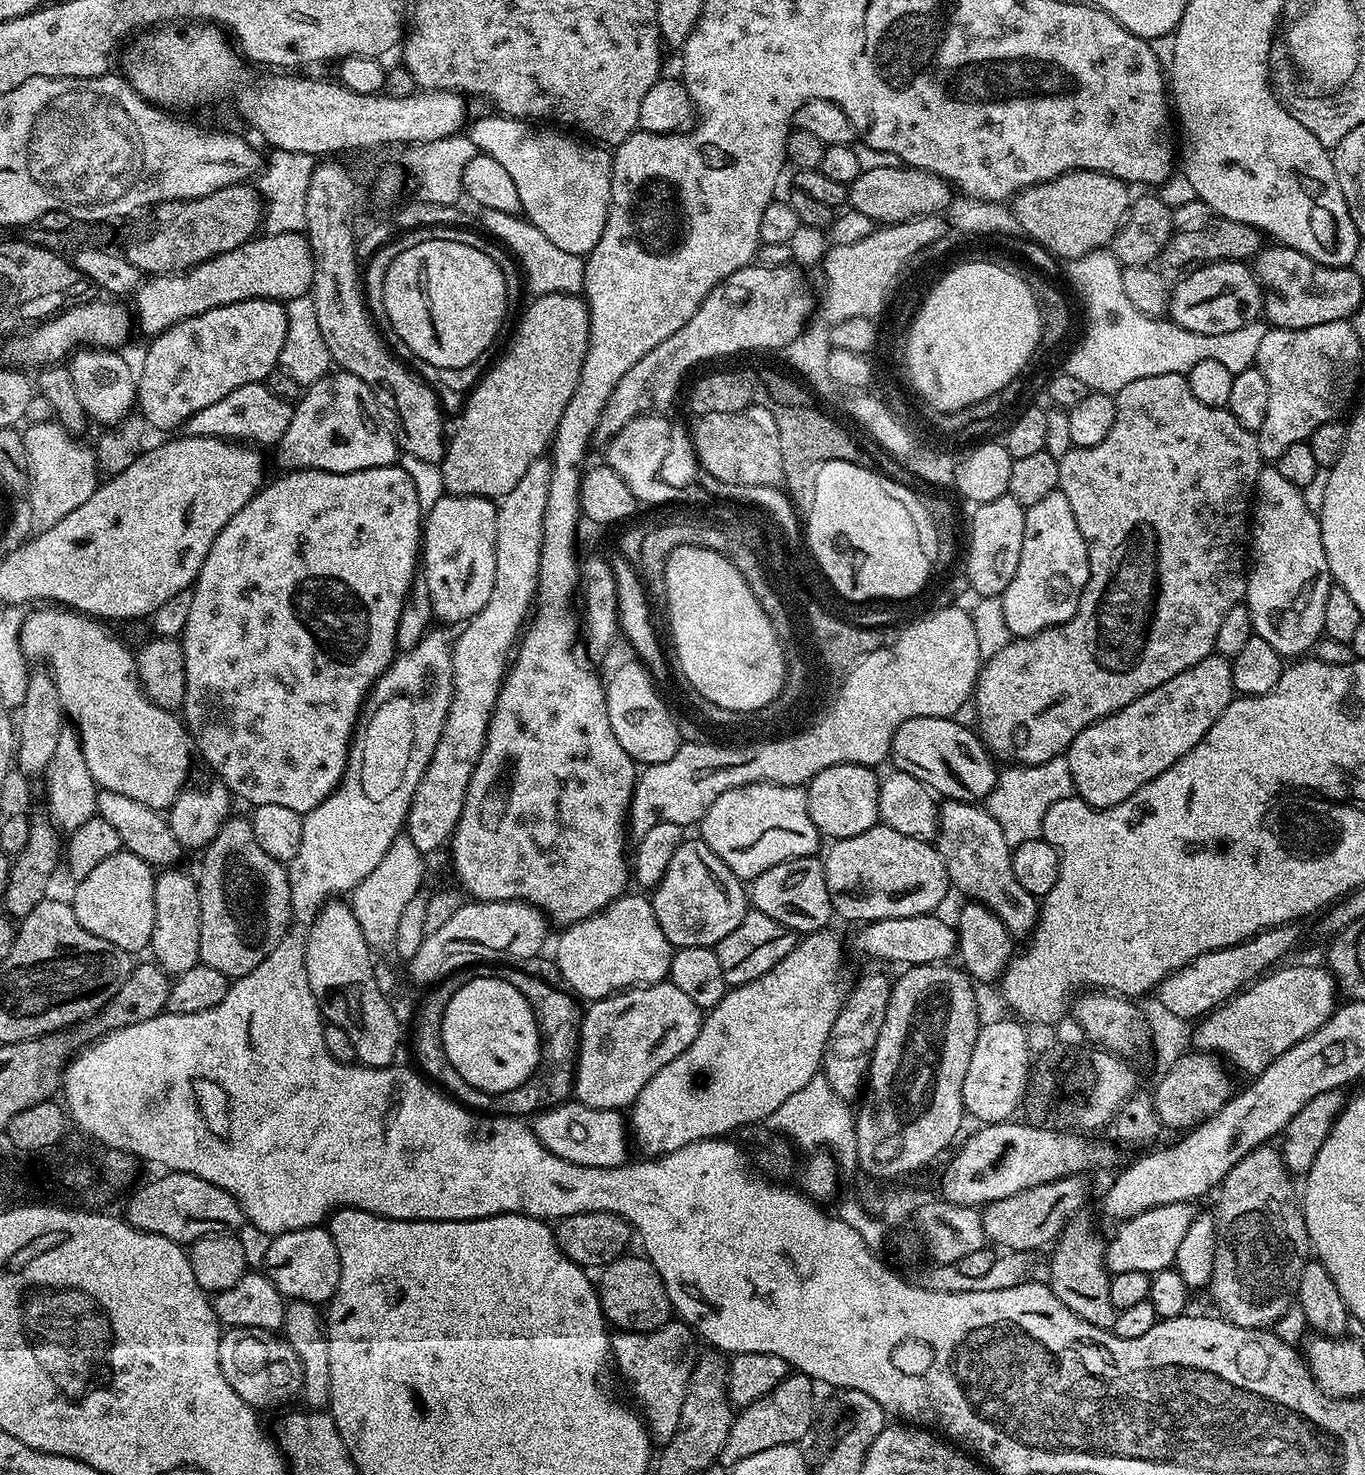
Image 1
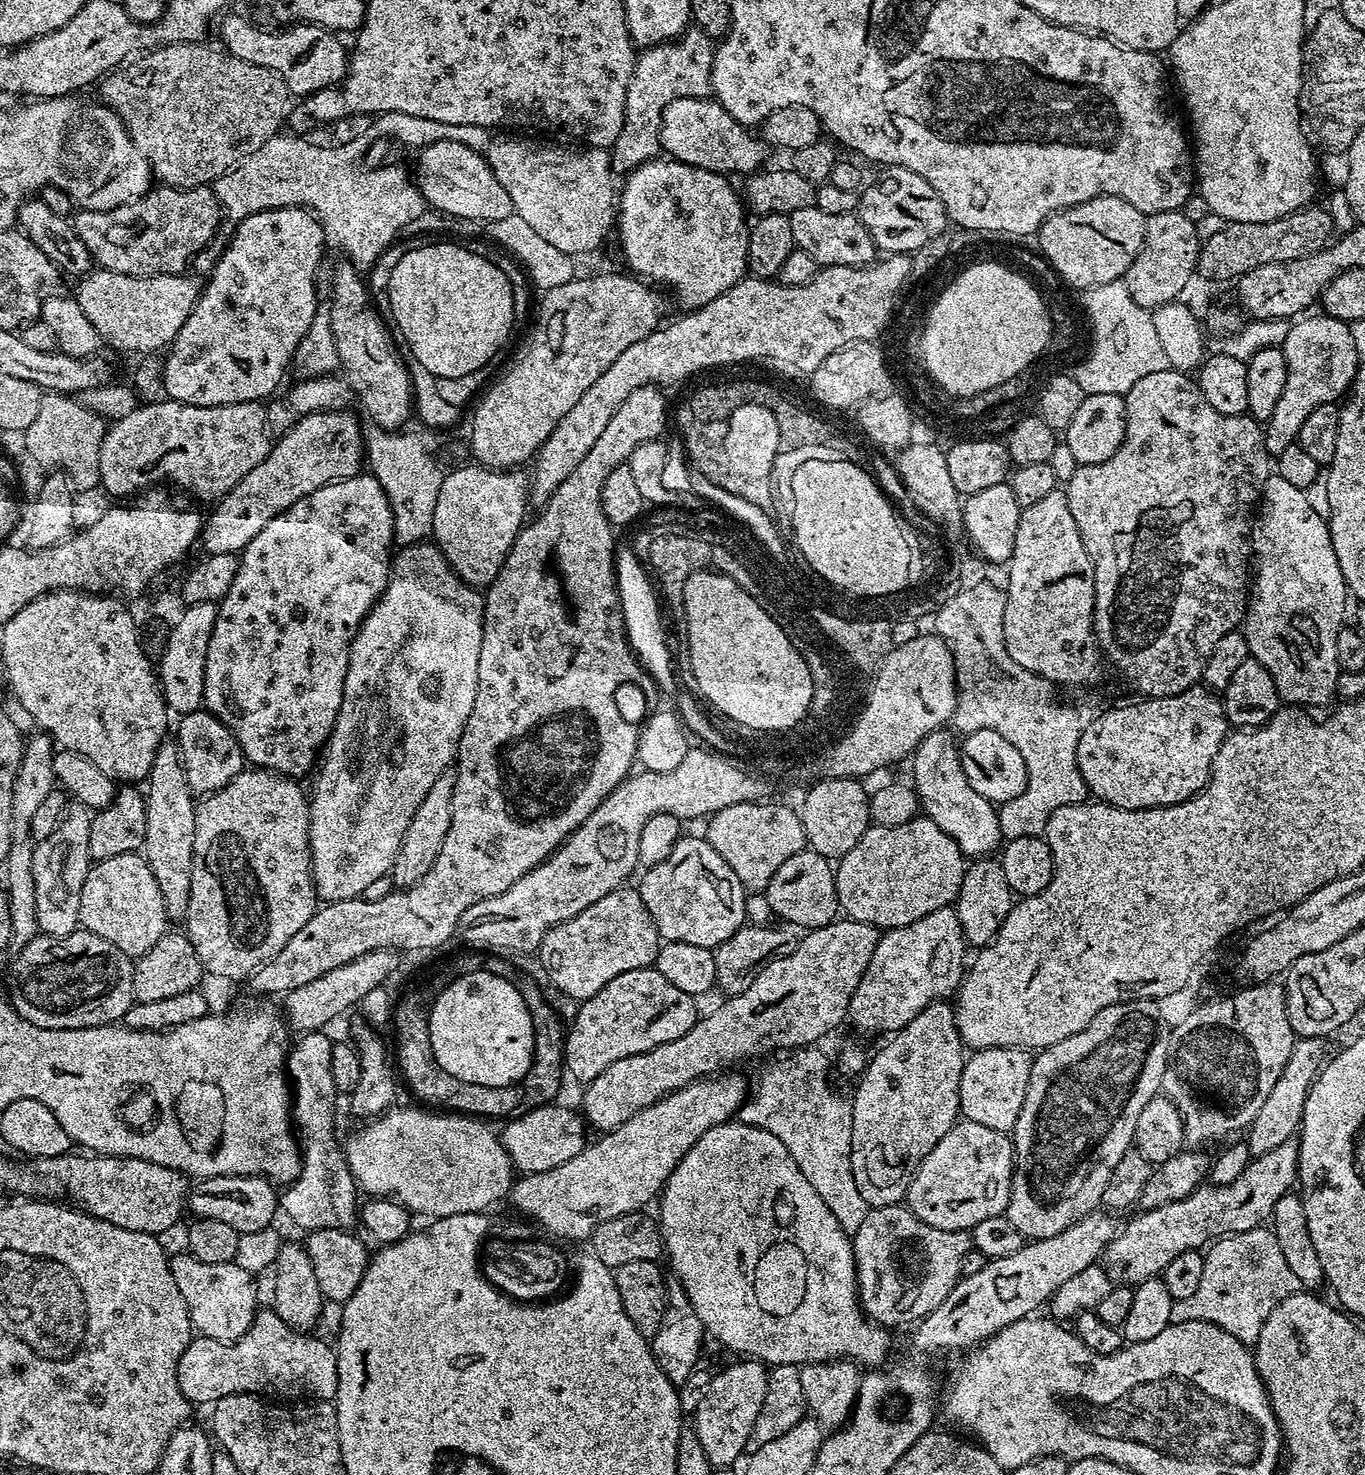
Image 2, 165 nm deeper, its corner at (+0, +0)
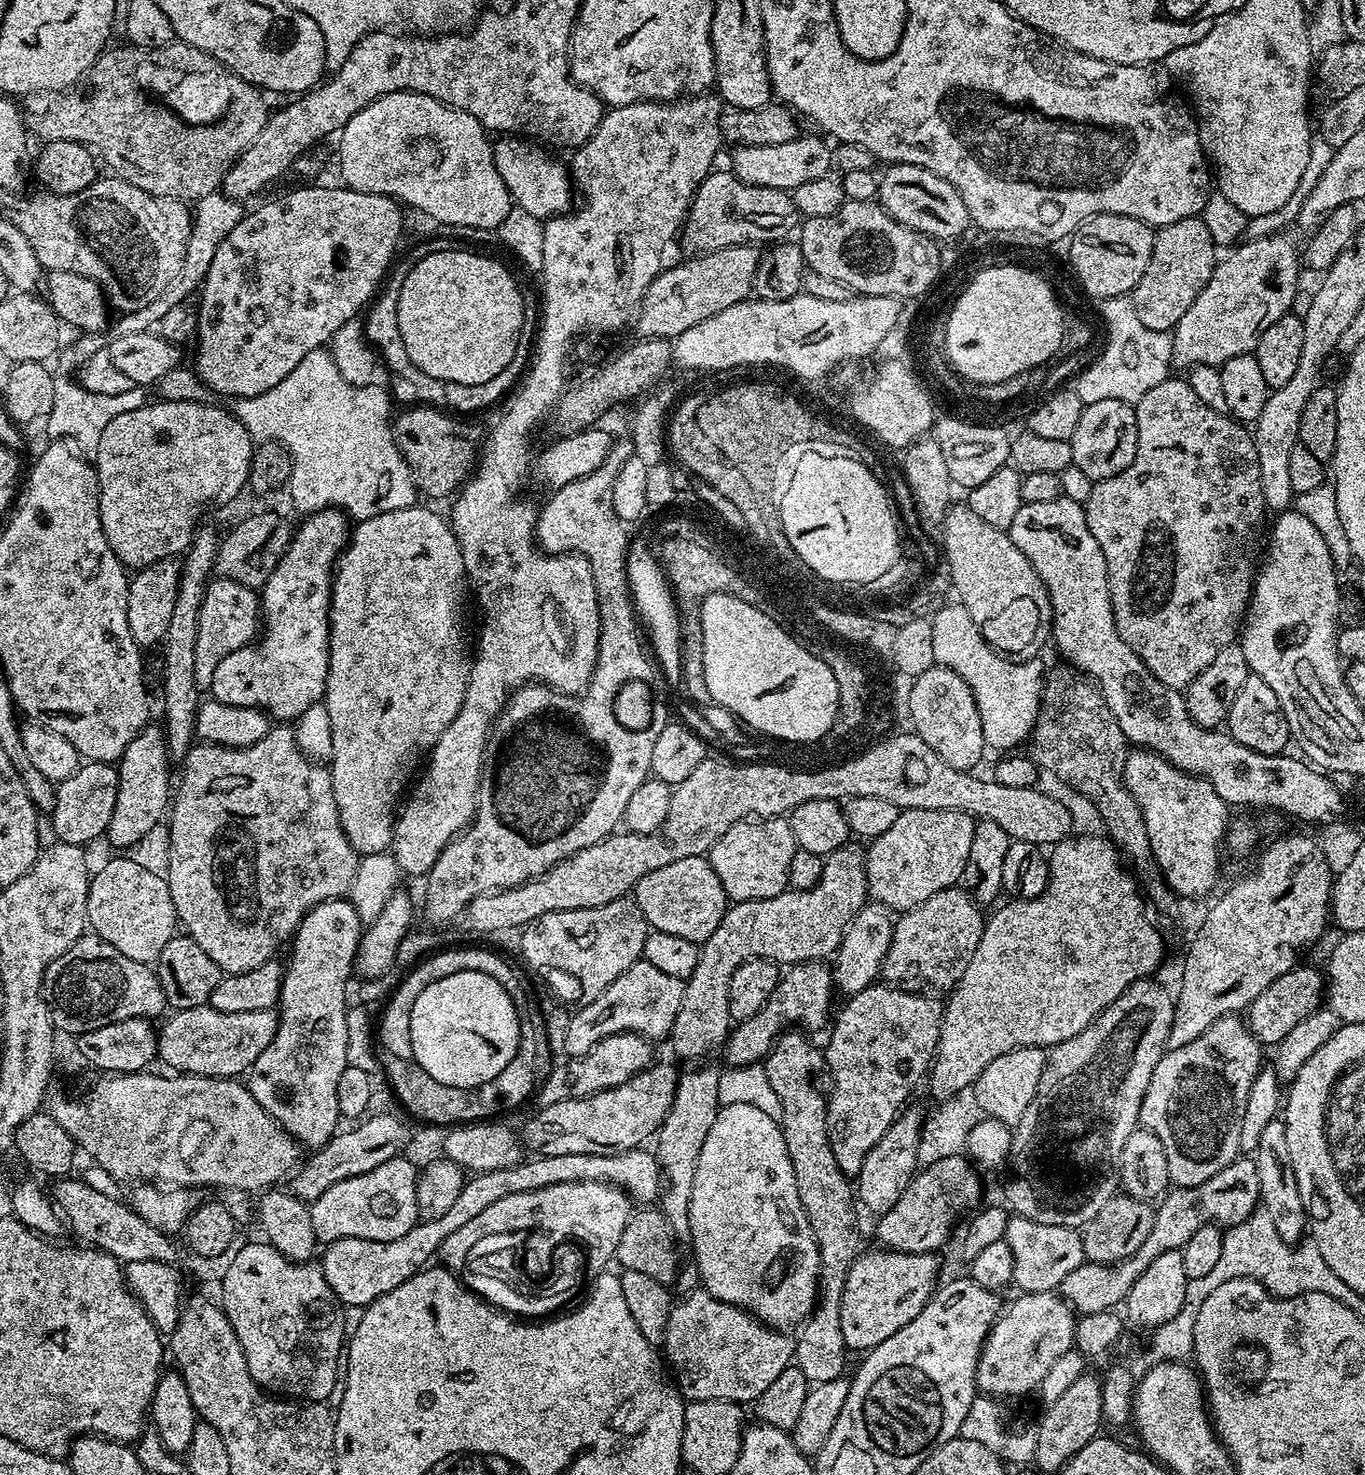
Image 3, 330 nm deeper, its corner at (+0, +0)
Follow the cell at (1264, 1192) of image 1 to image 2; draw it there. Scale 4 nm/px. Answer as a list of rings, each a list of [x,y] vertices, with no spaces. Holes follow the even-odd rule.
[[[1302,1036],[1290,1050],[1290,1058],[1286,1058],[1284,1073],[1274,1082],[1266,1102],[1258,1114],[1254,1114],[1252,1123],[1246,1129],[1246,1143],[1252,1151],[1253,1157],[1266,1154],[1274,1146],[1293,1139],[1297,1135],[1300,1123],[1304,1117],[1304,1103],[1308,1097],[1308,1091],[1312,1089],[1312,1081],[1320,1074],[1320,1069],[1325,1063],[1323,1036]]]

